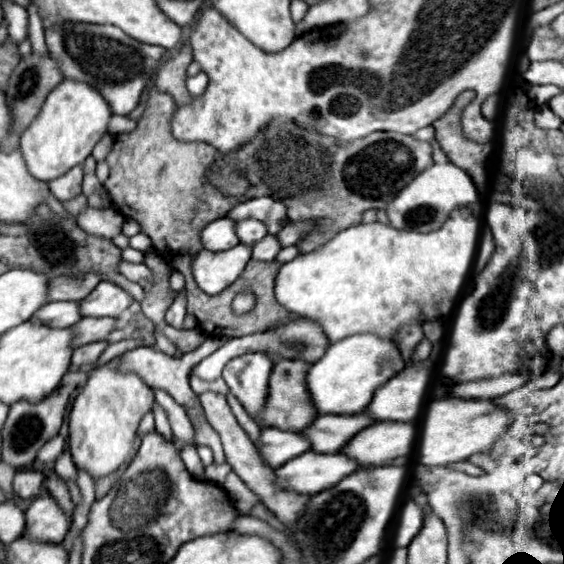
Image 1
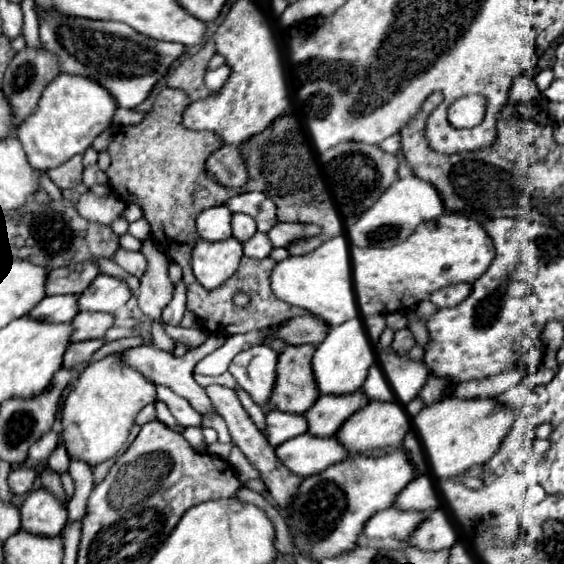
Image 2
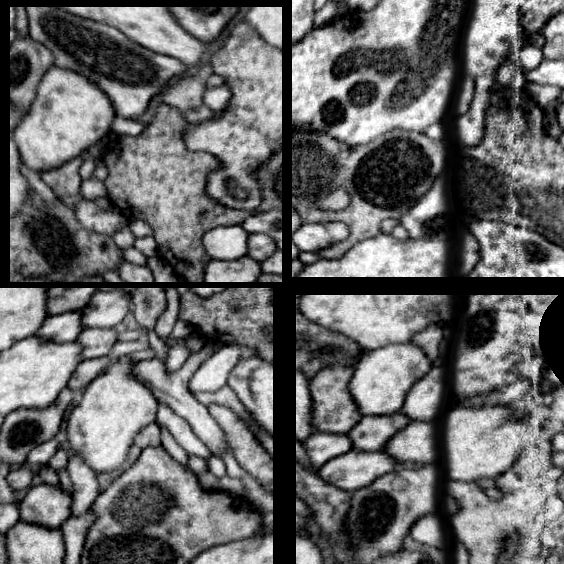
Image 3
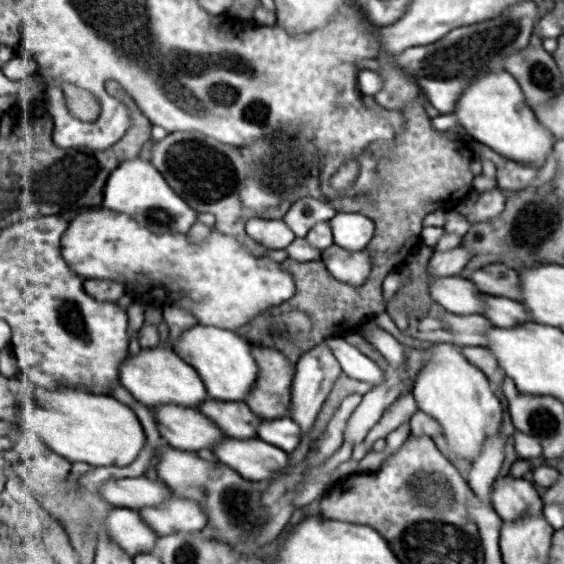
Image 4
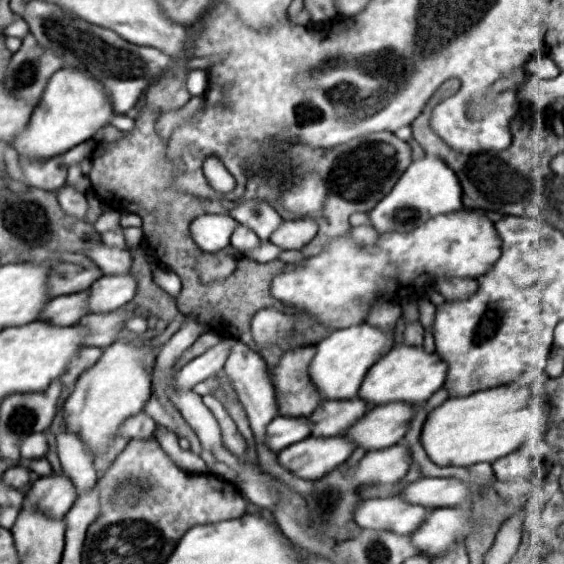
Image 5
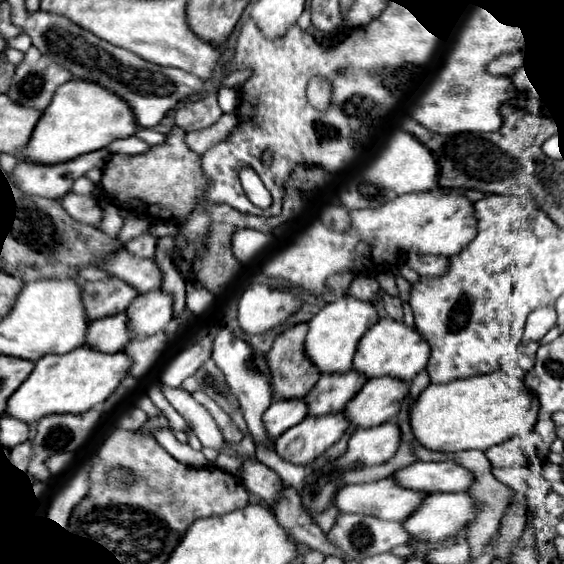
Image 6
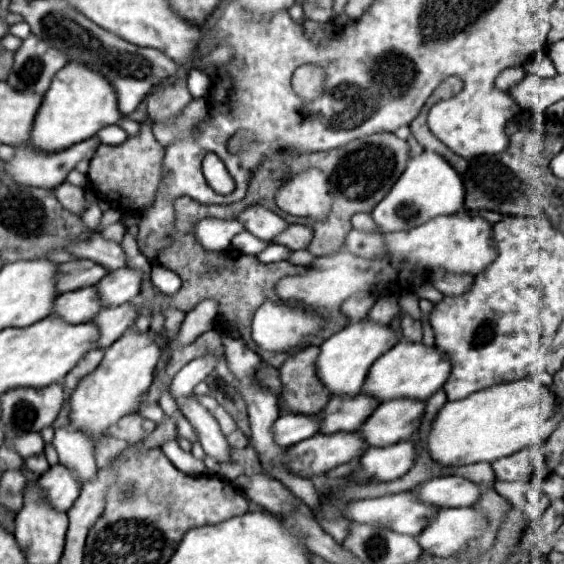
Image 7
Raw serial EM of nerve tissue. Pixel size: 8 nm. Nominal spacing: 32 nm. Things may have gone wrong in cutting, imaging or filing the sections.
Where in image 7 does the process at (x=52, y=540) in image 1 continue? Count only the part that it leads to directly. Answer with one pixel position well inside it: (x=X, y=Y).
(x=62, y=485)

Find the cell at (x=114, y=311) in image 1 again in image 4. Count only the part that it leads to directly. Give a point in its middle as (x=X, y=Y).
(x=456, y=295)

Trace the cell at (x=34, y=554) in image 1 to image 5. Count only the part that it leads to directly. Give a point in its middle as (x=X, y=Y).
(x=40, y=540)

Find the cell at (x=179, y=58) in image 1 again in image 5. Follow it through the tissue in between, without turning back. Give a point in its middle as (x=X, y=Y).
(x=169, y=94)

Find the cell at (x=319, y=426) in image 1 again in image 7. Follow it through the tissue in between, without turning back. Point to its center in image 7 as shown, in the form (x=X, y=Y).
(x=344, y=413)

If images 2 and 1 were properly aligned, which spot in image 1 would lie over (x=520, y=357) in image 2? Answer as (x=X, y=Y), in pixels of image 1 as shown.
(x=525, y=362)

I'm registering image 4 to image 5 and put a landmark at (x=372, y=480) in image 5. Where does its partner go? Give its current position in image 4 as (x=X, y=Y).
(x=191, y=480)

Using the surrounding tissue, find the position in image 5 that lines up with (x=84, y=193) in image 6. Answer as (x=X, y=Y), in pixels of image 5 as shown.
(x=75, y=184)

